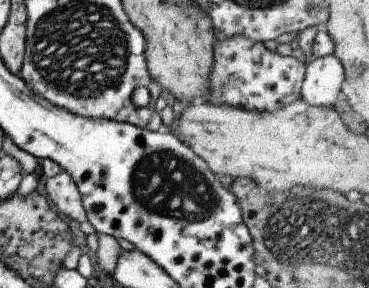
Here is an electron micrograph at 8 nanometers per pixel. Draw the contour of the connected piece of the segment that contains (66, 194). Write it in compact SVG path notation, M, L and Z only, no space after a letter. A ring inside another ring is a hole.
M60 171L56 176L45 180L45 198L50 200L54 209L77 222L86 222L86 214L82 208L80 193L75 182L67 172Z

